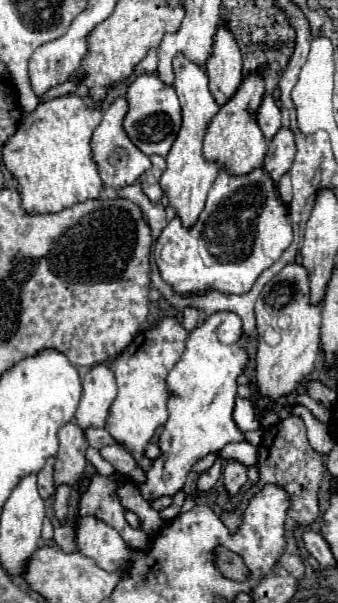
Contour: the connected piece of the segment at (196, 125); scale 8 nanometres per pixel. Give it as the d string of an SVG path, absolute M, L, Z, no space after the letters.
M178 54L174 58L174 74L176 74L174 88L176 88L176 94L178 94L178 100L182 106L182 128L166 156L166 170L160 178L160 186L166 194L168 206L172 206L176 210L176 216L182 220L184 228L190 228L196 224L196 220L204 208L208 190L218 176L218 166L206 162L202 156L202 140L204 140L204 134L206 134L212 118L218 114L220 108L216 106L216 102L208 90L208 76L202 66L196 66L196 64L188 62L182 54Z

